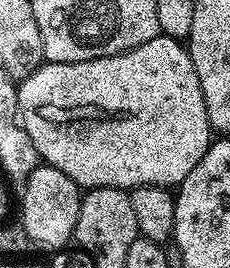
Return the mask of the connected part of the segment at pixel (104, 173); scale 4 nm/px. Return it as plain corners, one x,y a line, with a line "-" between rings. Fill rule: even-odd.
165,34
119,55
76,63
48,63
18,84
21,117
40,160
61,169
81,189
93,187
174,188
205,157
213,142
211,122
193,69
190,50

